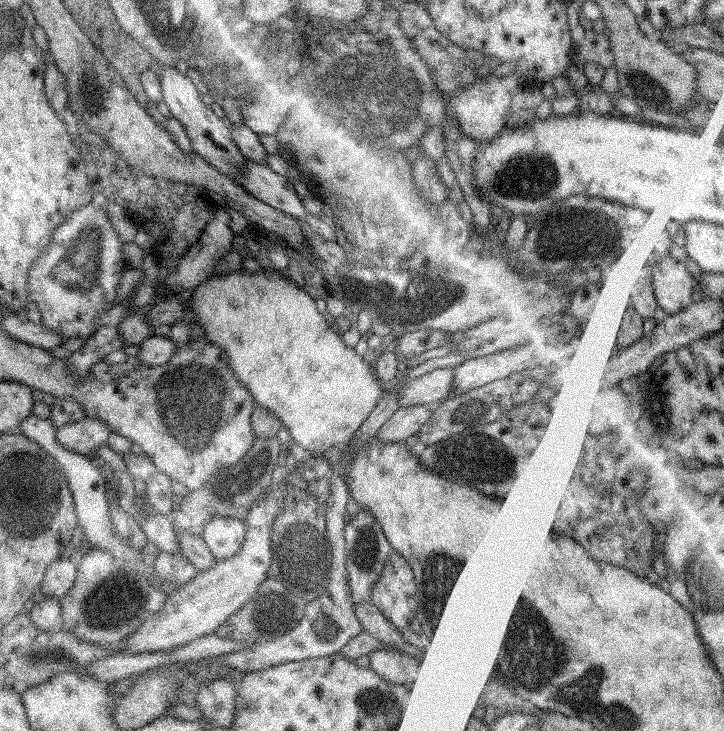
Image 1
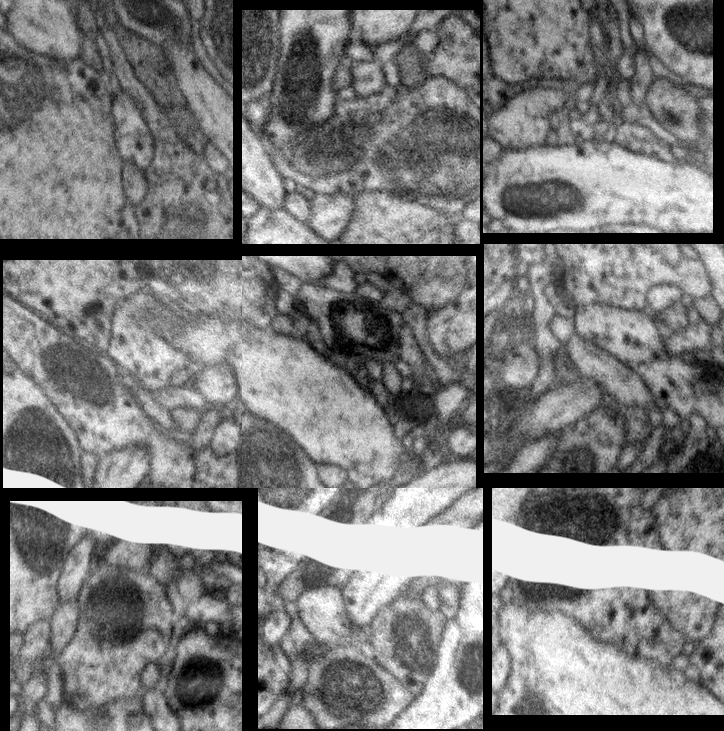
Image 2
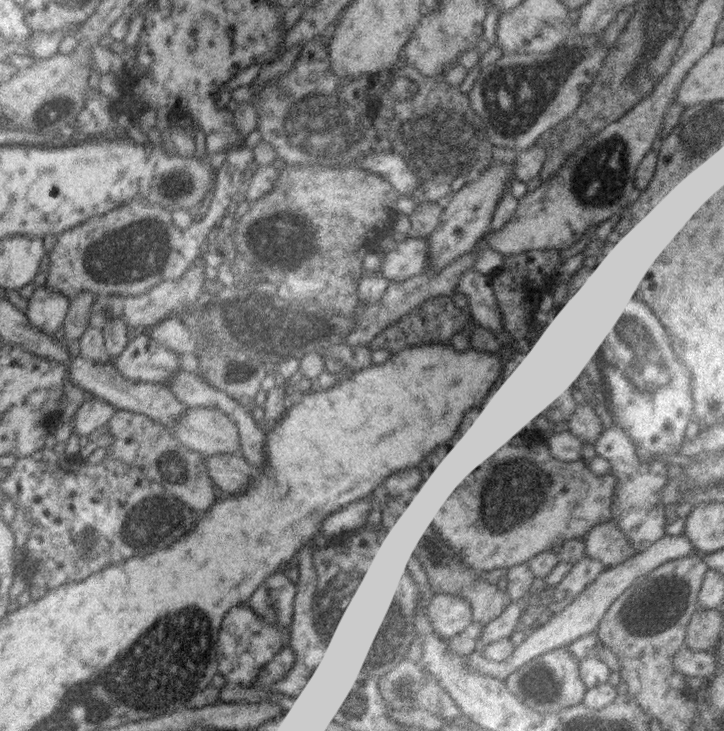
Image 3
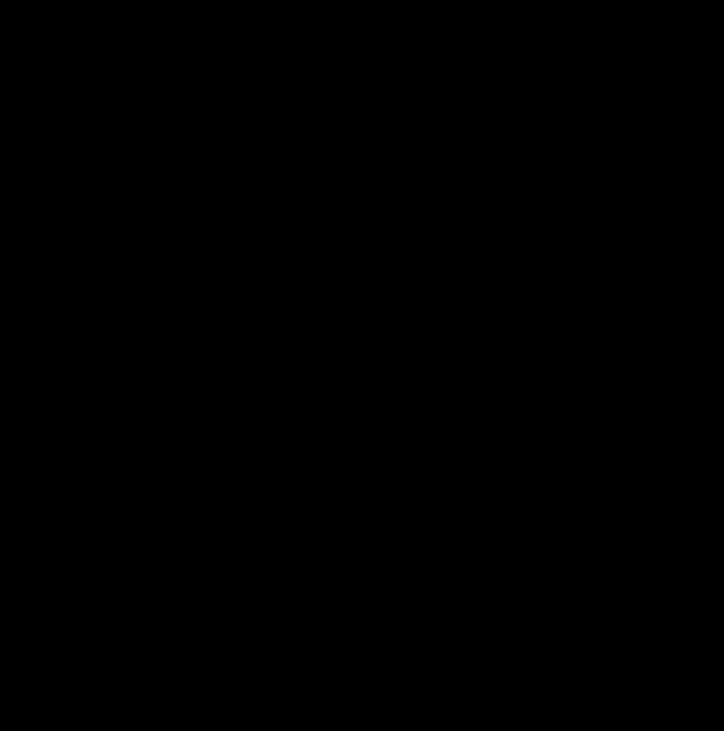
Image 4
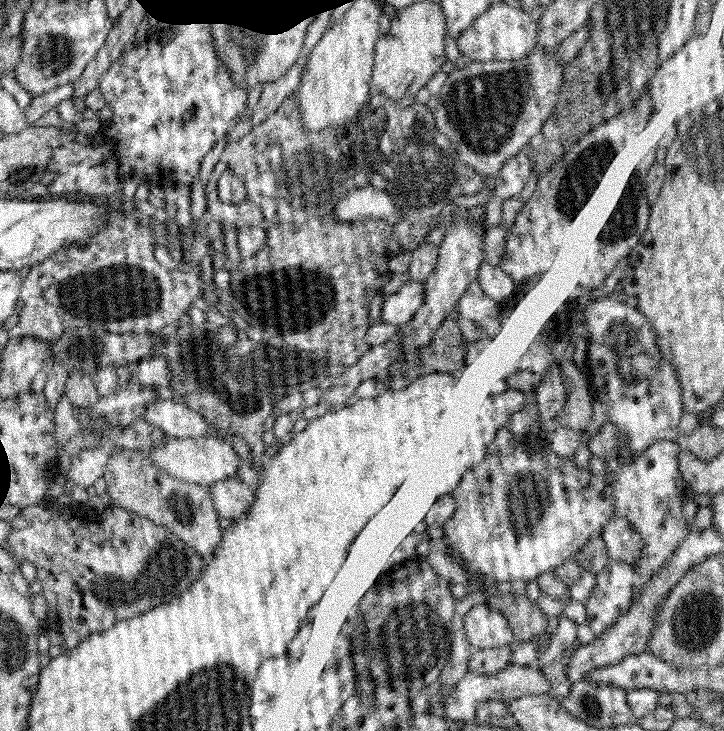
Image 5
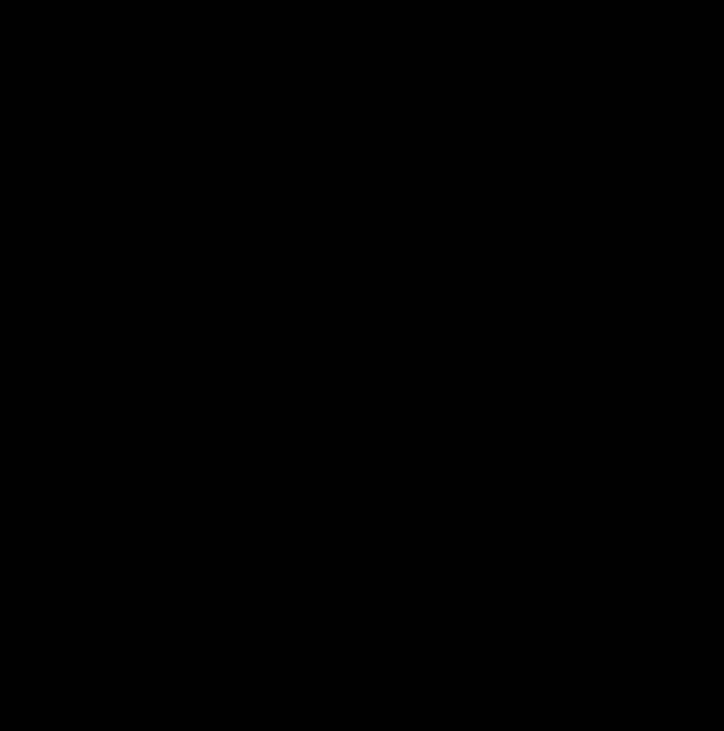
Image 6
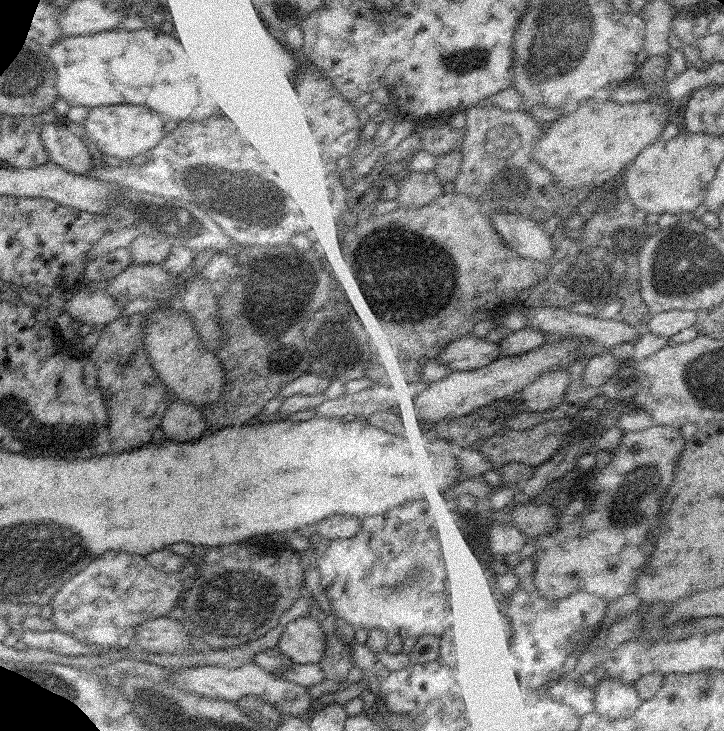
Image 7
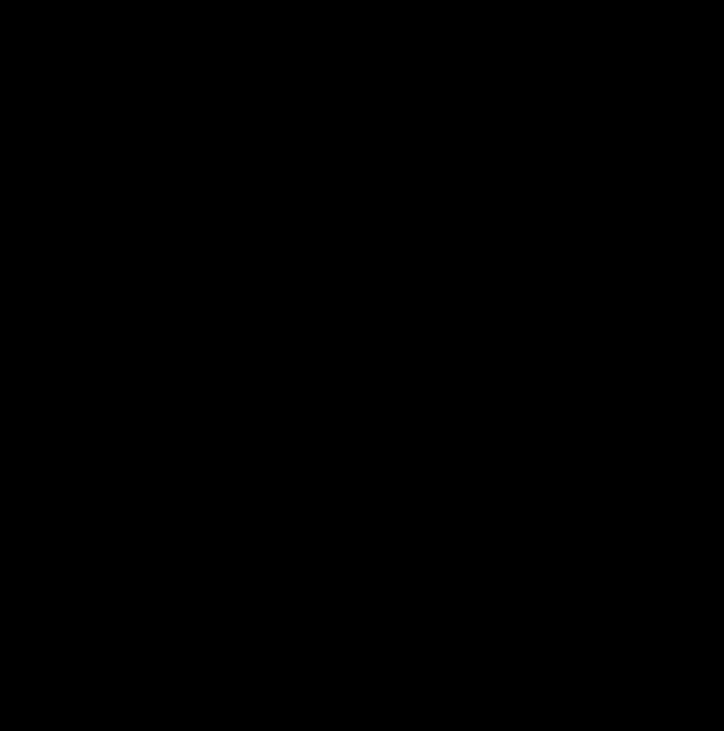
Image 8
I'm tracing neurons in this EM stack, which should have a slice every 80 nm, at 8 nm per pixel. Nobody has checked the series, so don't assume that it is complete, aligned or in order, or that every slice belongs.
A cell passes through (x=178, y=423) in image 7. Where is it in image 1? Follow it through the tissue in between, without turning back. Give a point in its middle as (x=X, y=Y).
(x=402, y=424)

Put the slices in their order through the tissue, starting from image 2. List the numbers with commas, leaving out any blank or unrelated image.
2, 1, 3, 5, 7

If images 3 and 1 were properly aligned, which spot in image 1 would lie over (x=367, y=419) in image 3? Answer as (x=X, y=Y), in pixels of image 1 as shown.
(x=313, y=366)

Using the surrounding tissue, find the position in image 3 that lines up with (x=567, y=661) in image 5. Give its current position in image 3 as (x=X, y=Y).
(x=521, y=643)

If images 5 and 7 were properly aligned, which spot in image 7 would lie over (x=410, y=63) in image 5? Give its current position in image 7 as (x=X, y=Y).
(x=662, y=184)

